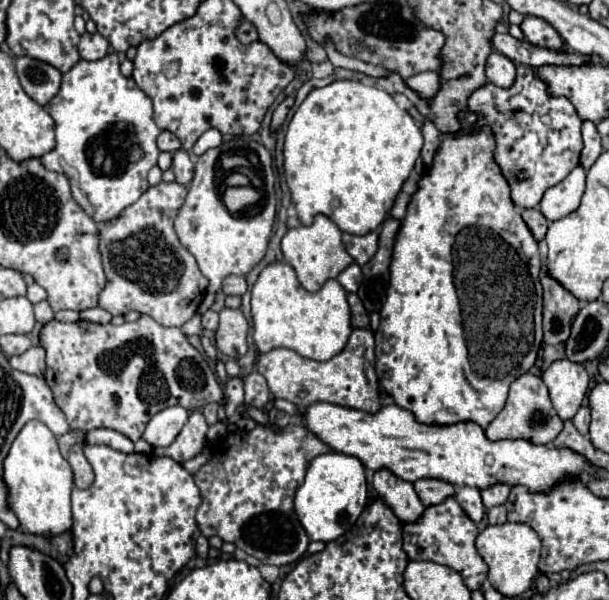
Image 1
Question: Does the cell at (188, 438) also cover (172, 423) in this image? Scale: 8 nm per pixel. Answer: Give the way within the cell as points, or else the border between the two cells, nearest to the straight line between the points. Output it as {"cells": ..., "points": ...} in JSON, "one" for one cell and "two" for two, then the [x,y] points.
{"cells":"two","points":[[154,448],[167,448],[174,442],[188,421],[189,411]]}

